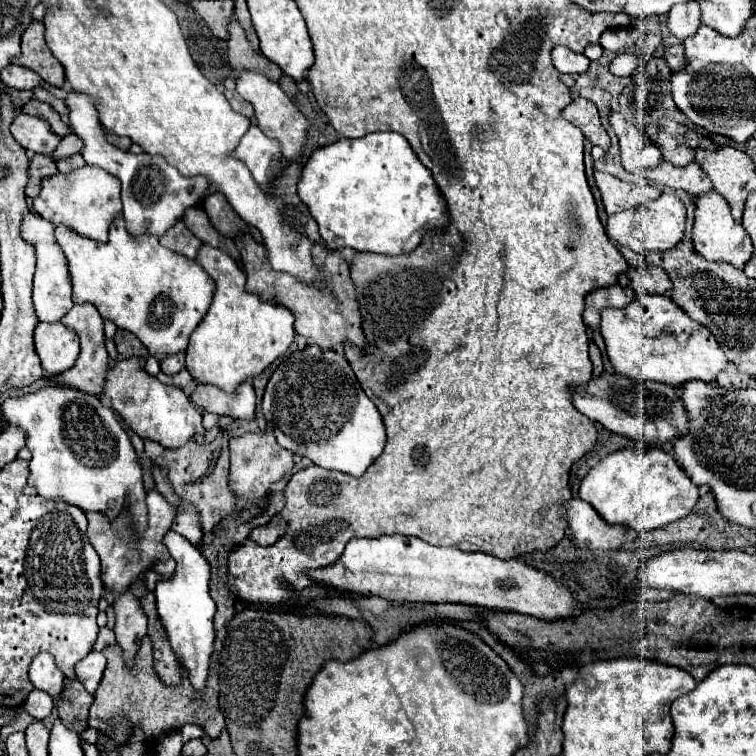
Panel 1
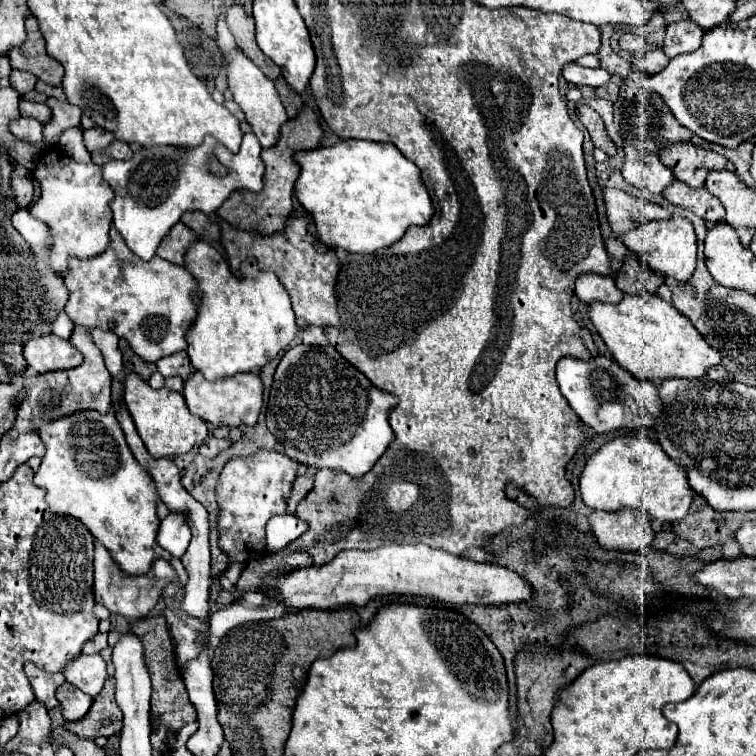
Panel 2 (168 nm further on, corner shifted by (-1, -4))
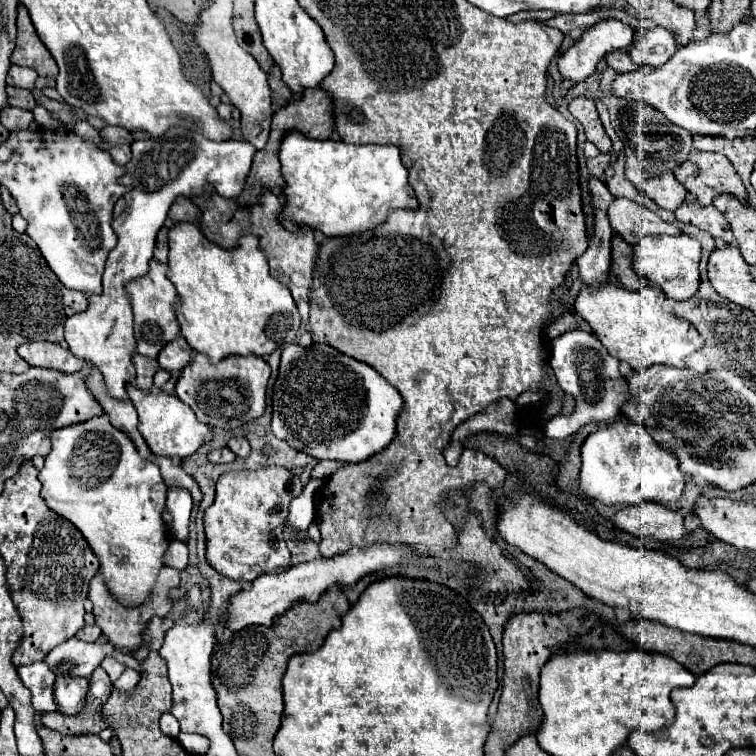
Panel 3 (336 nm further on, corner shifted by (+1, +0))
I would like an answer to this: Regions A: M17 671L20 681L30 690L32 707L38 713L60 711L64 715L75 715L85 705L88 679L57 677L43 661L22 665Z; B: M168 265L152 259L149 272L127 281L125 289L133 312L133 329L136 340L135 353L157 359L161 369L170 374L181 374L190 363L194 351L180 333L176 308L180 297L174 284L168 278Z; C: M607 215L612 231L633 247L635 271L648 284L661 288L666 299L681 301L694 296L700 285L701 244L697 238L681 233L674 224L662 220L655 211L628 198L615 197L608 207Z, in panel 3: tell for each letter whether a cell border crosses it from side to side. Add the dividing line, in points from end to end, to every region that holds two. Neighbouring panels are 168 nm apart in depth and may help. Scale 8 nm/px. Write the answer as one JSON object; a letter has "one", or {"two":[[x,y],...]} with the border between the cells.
{"A":{"two":[[56,676],[52,687],[52,694],[57,710]]},"B":{"two":[[180,335],[178,334],[172,339],[157,354],[157,358]]},"C":{"two":[[680,233],[645,235],[632,246]]}}

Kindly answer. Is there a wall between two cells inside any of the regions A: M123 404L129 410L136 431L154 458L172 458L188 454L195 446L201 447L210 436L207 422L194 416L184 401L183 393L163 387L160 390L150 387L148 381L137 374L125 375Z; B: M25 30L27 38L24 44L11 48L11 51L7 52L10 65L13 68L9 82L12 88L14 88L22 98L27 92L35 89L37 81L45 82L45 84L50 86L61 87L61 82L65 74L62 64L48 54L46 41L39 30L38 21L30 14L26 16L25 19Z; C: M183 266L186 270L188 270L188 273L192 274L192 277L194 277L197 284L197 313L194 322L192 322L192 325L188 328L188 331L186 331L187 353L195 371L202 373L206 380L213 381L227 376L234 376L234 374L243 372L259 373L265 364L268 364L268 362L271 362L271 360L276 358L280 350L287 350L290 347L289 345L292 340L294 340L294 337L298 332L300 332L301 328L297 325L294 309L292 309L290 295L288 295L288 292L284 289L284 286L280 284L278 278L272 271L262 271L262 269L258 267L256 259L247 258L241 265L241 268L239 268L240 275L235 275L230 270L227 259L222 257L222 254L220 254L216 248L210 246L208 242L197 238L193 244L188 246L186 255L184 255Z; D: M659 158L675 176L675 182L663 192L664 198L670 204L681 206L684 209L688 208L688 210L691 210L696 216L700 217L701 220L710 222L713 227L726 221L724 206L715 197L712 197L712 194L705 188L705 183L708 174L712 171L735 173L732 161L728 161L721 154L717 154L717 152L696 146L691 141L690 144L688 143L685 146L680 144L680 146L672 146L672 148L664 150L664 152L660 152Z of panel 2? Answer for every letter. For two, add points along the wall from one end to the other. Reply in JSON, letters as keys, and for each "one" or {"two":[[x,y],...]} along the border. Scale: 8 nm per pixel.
{"A":"one","B":{"two":[[12,69],[29,71],[38,80]]},"C":"one","D":{"two":[[675,180],[683,181],[690,187],[704,187]]}}

